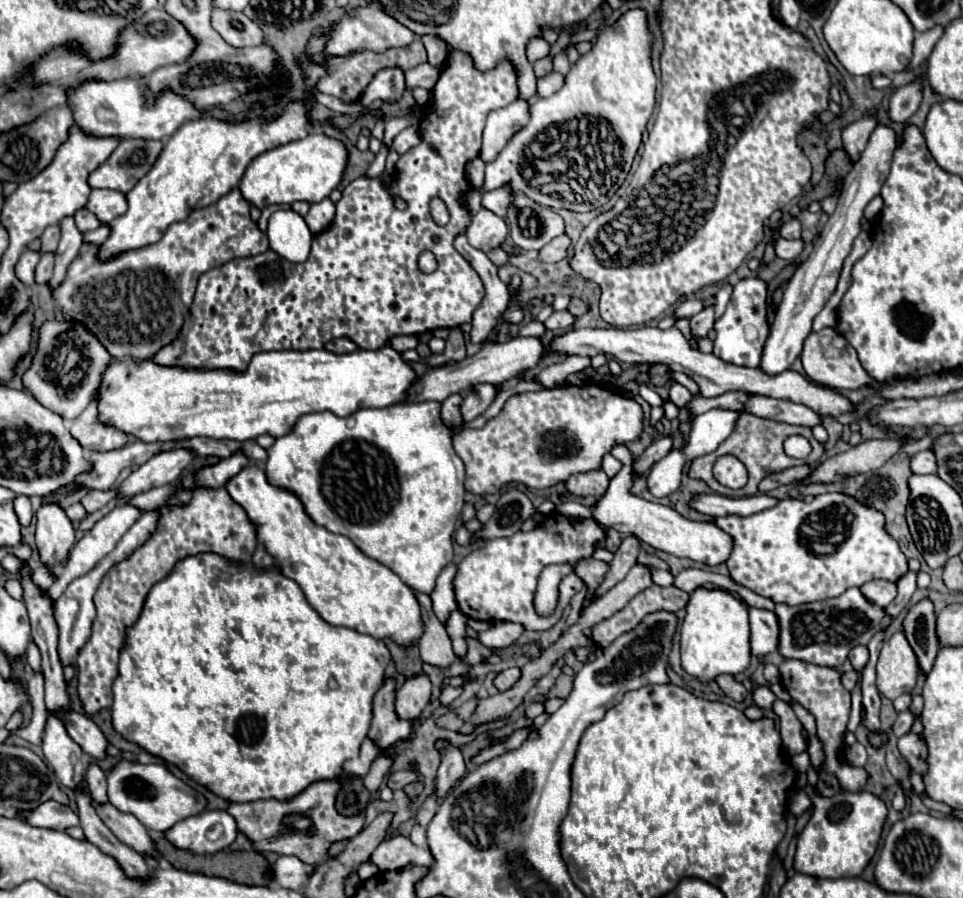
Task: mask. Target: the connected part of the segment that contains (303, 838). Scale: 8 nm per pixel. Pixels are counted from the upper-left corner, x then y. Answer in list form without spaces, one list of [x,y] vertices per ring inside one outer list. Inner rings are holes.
[[[323,780],[323,782],[313,782],[307,786],[299,796],[291,800],[257,800],[257,802],[243,802],[243,804],[231,804],[229,814],[237,820],[239,830],[253,842],[253,848],[257,852],[275,852],[275,854],[285,854],[285,856],[297,856],[305,864],[317,864],[321,862],[329,846],[339,840],[349,840],[355,834],[361,832],[365,814],[359,816],[345,816],[335,808],[335,796],[339,792],[339,782],[337,780]],[[291,814],[301,814],[311,820],[311,828],[307,832],[297,830],[293,826],[287,826],[283,822],[285,816]]]

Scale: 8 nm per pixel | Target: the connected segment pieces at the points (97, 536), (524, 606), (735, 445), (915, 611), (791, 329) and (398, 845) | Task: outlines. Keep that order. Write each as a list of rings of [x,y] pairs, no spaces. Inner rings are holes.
[[[123,504],[123,506],[117,506],[117,508],[113,508],[107,516],[103,516],[73,548],[71,548],[71,552],[69,552],[69,560],[63,564],[63,568],[61,568],[61,572],[59,572],[59,578],[55,580],[55,584],[51,586],[51,590],[47,592],[49,594],[49,598],[53,598],[53,602],[57,602],[57,598],[63,594],[63,590],[67,588],[67,584],[71,582],[71,580],[75,580],[75,578],[79,578],[79,576],[83,576],[83,574],[87,574],[103,556],[107,556],[115,546],[117,546],[117,542],[121,540],[121,536],[141,518],[141,510],[137,510],[137,506],[131,506],[131,504]]]
[[[563,514],[547,518],[531,532],[517,532],[509,538],[485,540],[481,548],[473,550],[459,564],[459,572],[453,580],[457,604],[469,618],[491,622],[509,620],[523,624],[527,630],[547,630],[561,618],[571,596],[583,588],[583,582],[573,572],[565,576],[561,580],[561,594],[553,614],[541,616],[533,606],[539,572],[547,564],[573,564],[579,558],[589,558],[601,540],[605,540],[605,530],[595,520],[569,520]]]
[[[743,412],[733,434],[713,452],[713,454],[707,454],[701,458],[701,462],[695,464],[693,472],[711,472],[711,488],[715,490],[723,490],[725,496],[753,496],[757,494],[757,484],[767,476],[767,474],[773,474],[773,472],[781,472],[781,470],[787,470],[787,468],[793,468],[793,466],[799,466],[799,464],[809,464],[809,466],[815,466],[817,460],[823,456],[823,444],[819,444],[813,434],[811,434],[811,428],[805,428],[805,426],[791,426],[791,424],[783,424],[783,422],[775,422],[775,420],[767,420],[767,418],[759,418],[755,414],[749,414],[749,412]],[[791,434],[801,434],[805,436],[809,442],[811,442],[811,454],[809,458],[805,460],[795,460],[795,458],[789,458],[785,452],[783,452],[783,442],[791,436]],[[723,454],[733,454],[739,462],[745,464],[747,472],[749,472],[749,480],[745,484],[745,488],[741,490],[731,490],[727,486],[721,486],[715,478],[713,478],[713,464],[719,456]]]
[[[921,600],[919,604],[915,604],[909,610],[903,626],[905,636],[919,658],[919,668],[927,674],[939,650],[939,640],[935,634],[935,612],[931,600]]]
[[[877,126],[869,138],[869,144],[861,156],[861,160],[851,168],[843,182],[843,190],[839,196],[839,204],[835,212],[829,216],[825,228],[821,230],[819,240],[813,246],[813,252],[807,256],[807,260],[795,270],[795,274],[789,280],[789,286],[785,286],[785,294],[781,300],[781,306],[775,312],[775,320],[771,326],[771,334],[763,346],[761,354],[761,370],[769,376],[781,374],[783,370],[789,370],[795,358],[801,354],[803,340],[811,332],[813,318],[823,310],[827,300],[837,288],[839,272],[843,266],[843,260],[849,256],[853,240],[861,232],[861,218],[867,202],[879,194],[885,178],[889,176],[891,158],[895,150],[895,132],[889,126]]]
[[[397,834],[393,838],[383,840],[369,860],[381,872],[387,872],[387,870],[401,870],[409,864],[421,864],[429,868],[433,864],[433,854],[429,852],[429,848],[419,848],[409,838]]]

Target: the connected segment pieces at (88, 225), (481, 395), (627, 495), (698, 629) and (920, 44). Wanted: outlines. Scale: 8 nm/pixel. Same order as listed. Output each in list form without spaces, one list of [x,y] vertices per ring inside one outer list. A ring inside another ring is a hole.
[[[85,208],[77,210],[77,214],[73,214],[73,220],[75,220],[75,226],[77,226],[81,232],[95,230],[97,226],[101,226],[101,222],[95,218],[95,214],[91,214],[91,212],[85,210]]]
[[[477,384],[471,388],[471,392],[465,396],[463,404],[461,404],[461,414],[465,422],[475,420],[479,414],[483,414],[487,410],[487,406],[491,406],[491,402],[495,400],[497,390],[493,384]]]
[[[623,466],[623,470],[609,482],[609,488],[603,494],[603,498],[593,506],[591,512],[603,528],[615,528],[619,532],[633,534],[655,550],[661,550],[673,556],[691,558],[705,566],[719,566],[727,562],[733,550],[733,538],[727,532],[717,528],[713,522],[693,522],[693,520],[683,518],[679,512],[675,512],[673,508],[665,504],[647,502],[639,496],[633,496],[629,490],[631,480],[633,480],[631,466]]]
[[[697,588],[687,602],[687,614],[681,624],[681,668],[695,680],[709,684],[719,674],[739,674],[751,664],[749,616],[747,606],[727,592],[709,592]]]
[[[933,26],[933,30],[927,30],[927,32],[917,32],[915,34],[915,42],[913,42],[913,62],[911,62],[911,68],[919,66],[923,60],[929,58],[935,42],[941,38],[943,34],[943,26]]]

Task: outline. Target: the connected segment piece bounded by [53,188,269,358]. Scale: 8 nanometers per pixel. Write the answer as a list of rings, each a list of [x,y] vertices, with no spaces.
[[[233,188],[229,194],[219,198],[215,204],[197,208],[189,214],[187,220],[175,222],[169,226],[169,230],[163,234],[163,238],[155,244],[149,244],[139,250],[125,252],[121,256],[115,256],[113,260],[99,262],[97,260],[97,246],[81,246],[79,256],[73,260],[73,264],[67,270],[65,282],[53,292],[61,316],[65,320],[79,320],[83,322],[107,348],[107,352],[113,358],[149,358],[159,348],[163,348],[167,342],[171,342],[183,324],[183,314],[189,310],[193,302],[193,294],[197,288],[197,278],[215,268],[221,266],[233,258],[241,256],[255,256],[265,250],[269,250],[267,234],[259,230],[257,222],[253,222],[249,214],[249,202],[243,198],[239,188]]]

